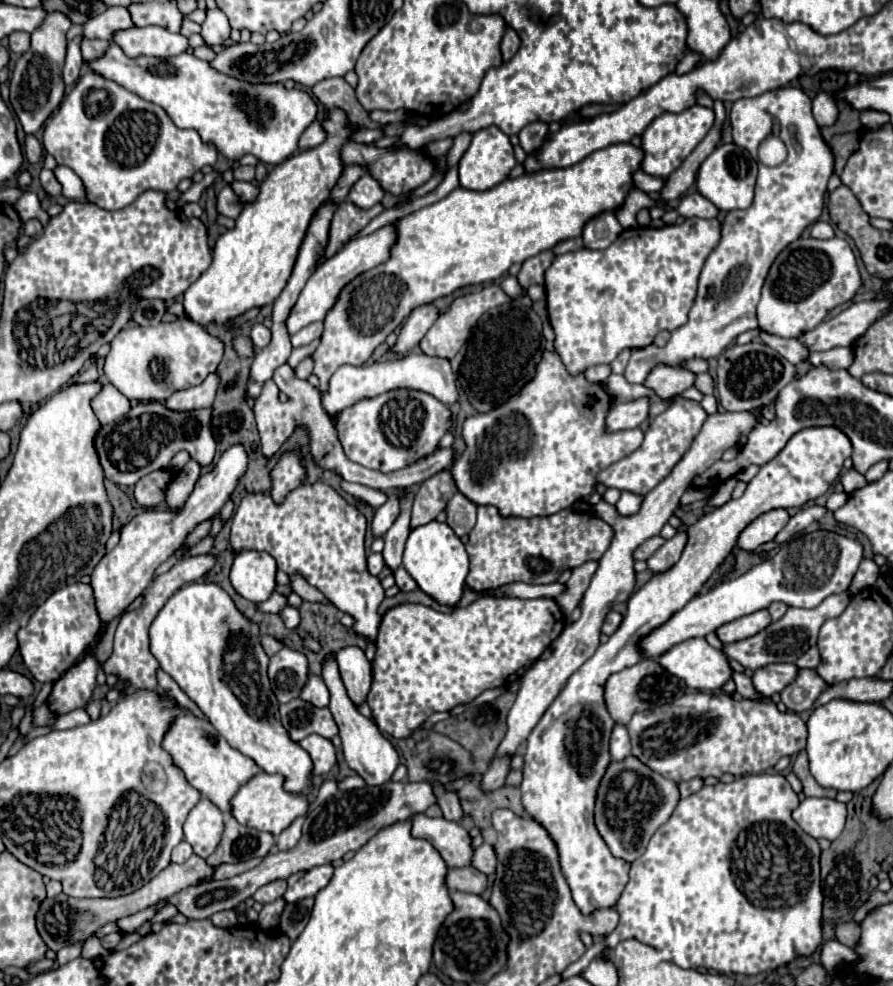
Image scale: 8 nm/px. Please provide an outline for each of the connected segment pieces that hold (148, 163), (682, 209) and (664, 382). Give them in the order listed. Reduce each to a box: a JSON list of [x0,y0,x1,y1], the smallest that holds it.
[[42,72,218,212],[662,192,718,224],[644,364,696,396]]

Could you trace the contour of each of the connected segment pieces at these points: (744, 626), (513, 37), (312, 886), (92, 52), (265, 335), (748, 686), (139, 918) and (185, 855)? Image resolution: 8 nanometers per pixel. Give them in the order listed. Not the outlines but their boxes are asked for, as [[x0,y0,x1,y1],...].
[[716,610,770,644],[500,28,520,62],[284,864,334,902],[80,36,108,60],[252,324,272,348],[732,672,760,700],[117,908,149,932],[172,842,192,864]]

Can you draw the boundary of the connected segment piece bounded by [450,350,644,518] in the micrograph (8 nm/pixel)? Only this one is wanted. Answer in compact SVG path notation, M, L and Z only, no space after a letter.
M544 350L536 364L536 374L528 384L490 412L474 414L464 420L462 438L466 442L466 450L460 452L450 466L458 492L476 506L496 506L504 518L552 516L570 508L574 502L594 492L596 478L602 470L638 450L644 440L644 432L640 428L608 432L606 416L610 408L612 398L602 384L588 382L584 374L572 376L562 364L558 352Z

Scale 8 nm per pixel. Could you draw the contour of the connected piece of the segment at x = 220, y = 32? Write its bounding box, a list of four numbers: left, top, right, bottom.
[202,8,230,46]

